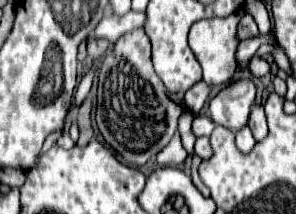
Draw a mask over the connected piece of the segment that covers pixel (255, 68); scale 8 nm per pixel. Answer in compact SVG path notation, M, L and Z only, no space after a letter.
M254 57L254 59L250 61L250 65L248 65L248 71L250 71L254 77L264 77L264 75L270 71L270 65L268 65L264 59Z

